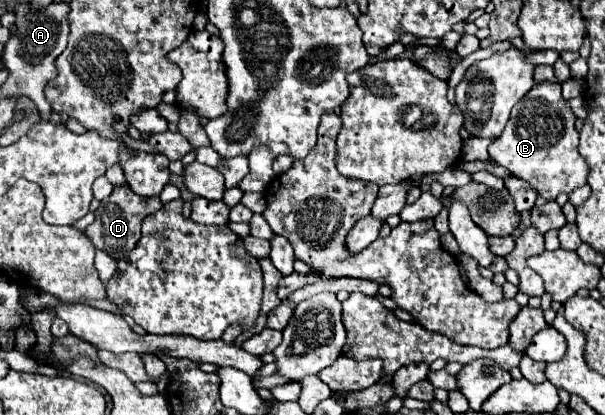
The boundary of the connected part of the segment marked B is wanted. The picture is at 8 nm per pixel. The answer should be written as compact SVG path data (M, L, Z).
M536 84L528 92L528 108L514 108L502 136L490 144L490 158L534 186L544 200L556 200L558 194L570 194L588 180L588 164L578 154L578 130L574 122L576 116L562 98L560 84Z

